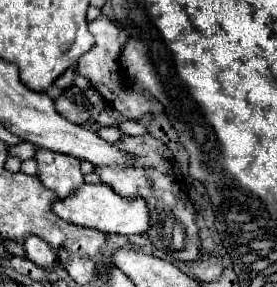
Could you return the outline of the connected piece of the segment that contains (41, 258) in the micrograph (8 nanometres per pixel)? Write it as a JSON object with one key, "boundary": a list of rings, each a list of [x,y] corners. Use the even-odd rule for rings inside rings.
{"boundary":[[[27,235],[27,239],[23,241],[23,249],[35,265],[45,267],[45,269],[51,269],[57,259],[55,253],[51,251],[51,247],[43,239],[39,239],[37,235]]]}

